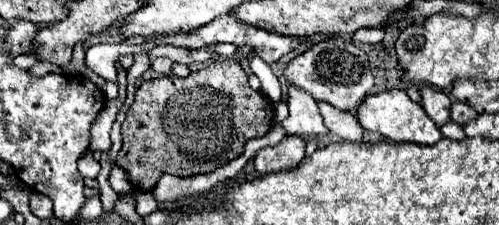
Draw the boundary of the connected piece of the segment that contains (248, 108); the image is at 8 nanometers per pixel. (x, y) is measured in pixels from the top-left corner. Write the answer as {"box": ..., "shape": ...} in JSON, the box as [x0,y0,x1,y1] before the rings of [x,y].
{"box":[116,57,274,191],"shape":[[[220,57],[184,79],[168,75],[144,81],[138,87],[134,103],[126,113],[126,121],[122,123],[122,149],[118,153],[116,165],[128,173],[128,179],[136,191],[150,191],[164,173],[192,177],[226,165],[228,161],[242,155],[248,139],[264,137],[272,123],[274,103],[248,85],[248,77],[236,59]]]}

